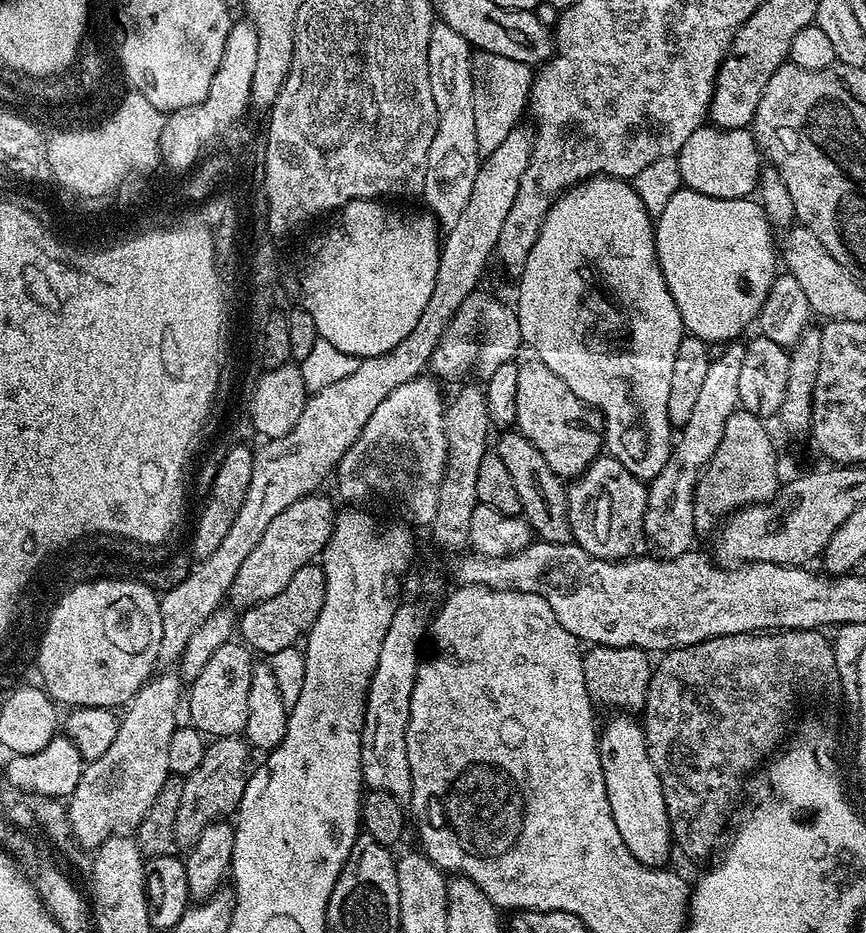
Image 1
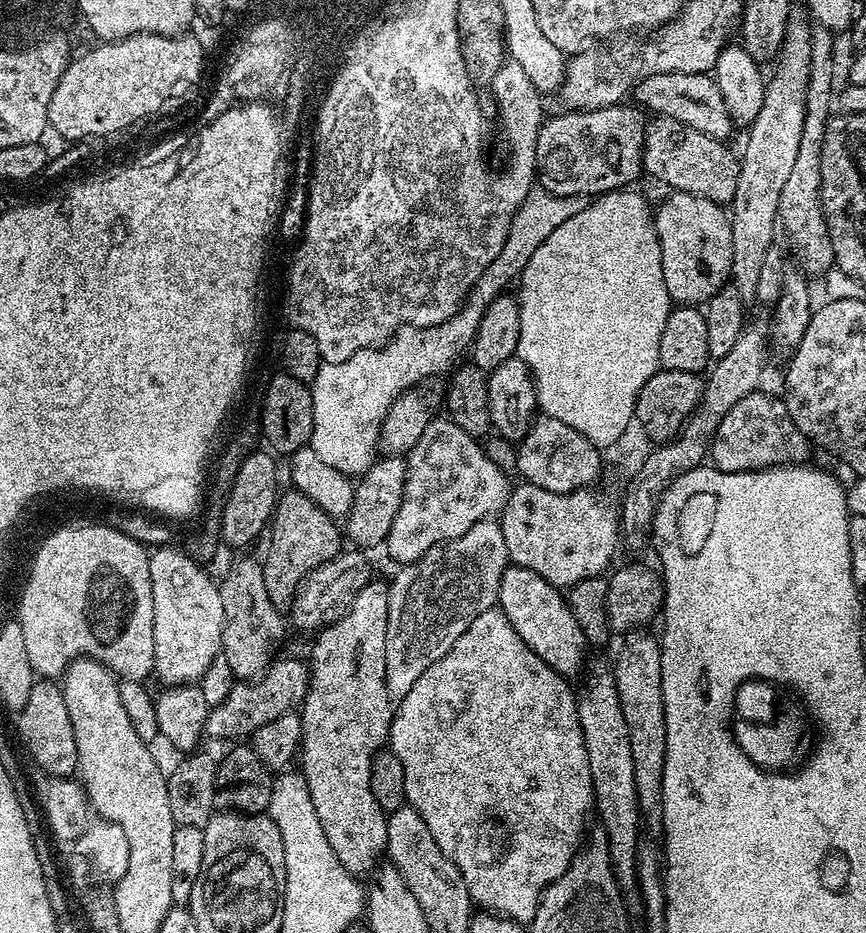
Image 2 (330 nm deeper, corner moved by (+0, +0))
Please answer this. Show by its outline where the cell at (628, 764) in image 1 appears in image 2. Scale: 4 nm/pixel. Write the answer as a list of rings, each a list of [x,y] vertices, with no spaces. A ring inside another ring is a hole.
[[[509,566],[502,574],[498,607],[506,614],[522,642],[526,642],[526,646],[530,646],[530,650],[534,650],[534,654],[538,654],[538,658],[542,658],[542,662],[549,664],[555,672],[565,678],[573,678],[585,671],[586,641],[582,626],[578,626],[578,618],[574,618],[565,593],[546,582],[542,574],[529,568]]]

